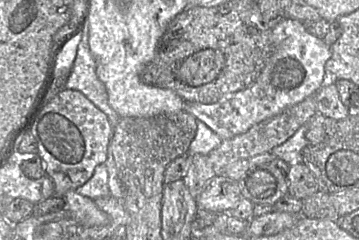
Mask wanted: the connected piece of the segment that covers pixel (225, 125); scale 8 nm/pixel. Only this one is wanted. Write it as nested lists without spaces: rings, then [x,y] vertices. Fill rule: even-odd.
[[[285,17],[271,30],[272,54],[256,80],[246,89],[214,104],[185,102],[184,112],[204,122],[222,140],[243,134],[253,126],[271,119],[305,98],[315,95],[326,83],[325,63],[331,48],[306,31],[298,20]]]

